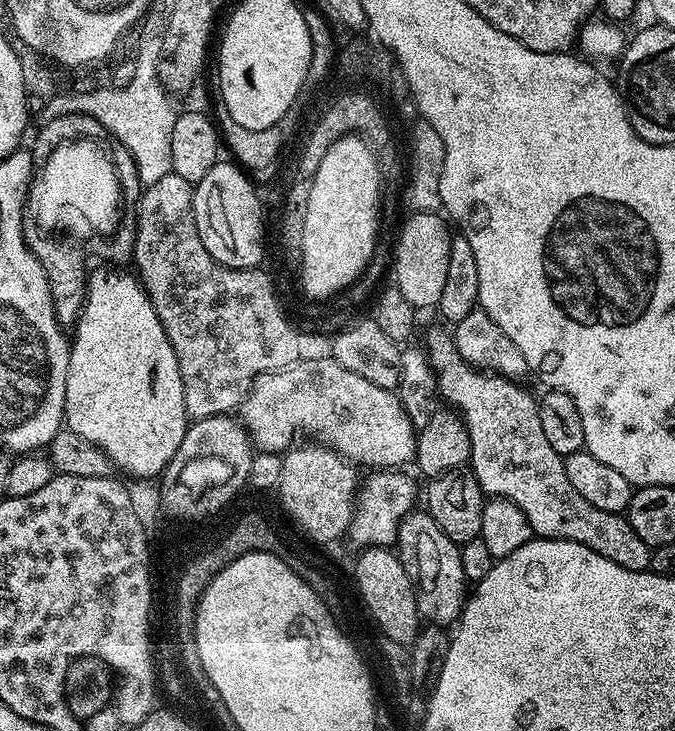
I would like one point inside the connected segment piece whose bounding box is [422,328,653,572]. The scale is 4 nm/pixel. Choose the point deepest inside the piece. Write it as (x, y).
(511, 458)

